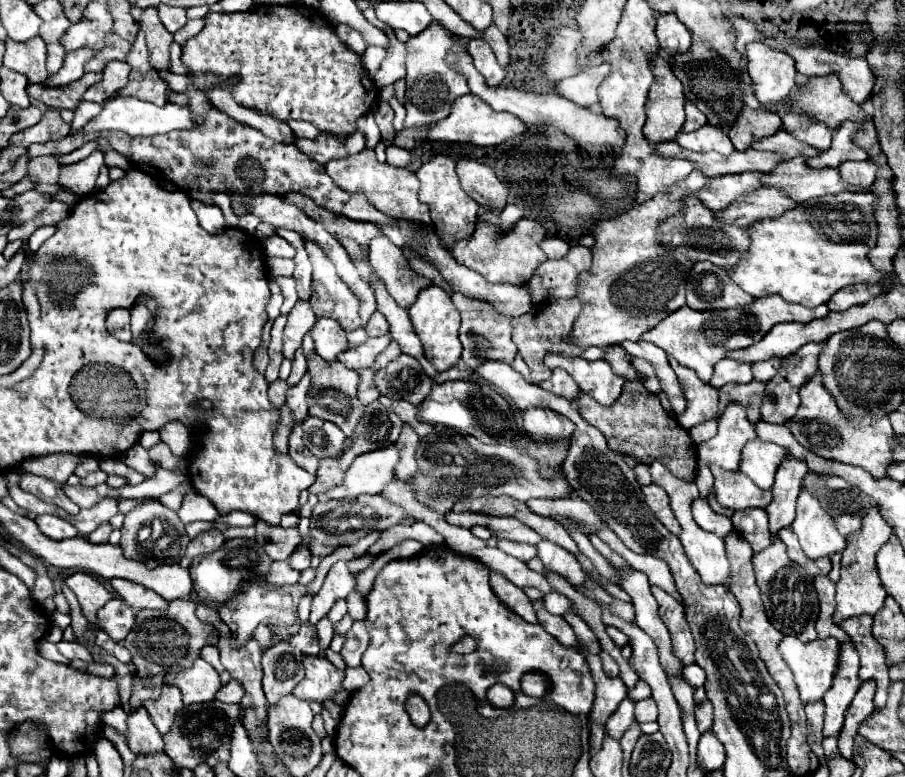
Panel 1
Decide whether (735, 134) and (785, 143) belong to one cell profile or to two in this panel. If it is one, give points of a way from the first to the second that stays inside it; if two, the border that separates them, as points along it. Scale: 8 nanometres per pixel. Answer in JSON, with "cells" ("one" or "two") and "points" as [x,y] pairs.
{"cells":"two","points":[[752,147],[752,145],[756,141],[768,138],[769,136],[776,134],[777,132],[779,132],[779,130],[782,129]]}

